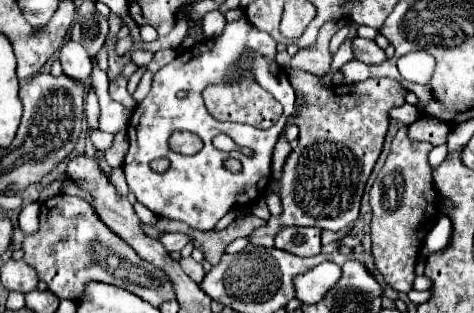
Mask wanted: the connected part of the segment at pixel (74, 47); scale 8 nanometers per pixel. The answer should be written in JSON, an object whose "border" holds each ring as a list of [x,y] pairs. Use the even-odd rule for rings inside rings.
{"border":[[[73,40],[67,42],[59,52],[59,62],[61,62],[63,74],[67,78],[75,78],[75,82],[83,82],[83,86],[89,84],[93,64],[81,44],[77,44]]]}

